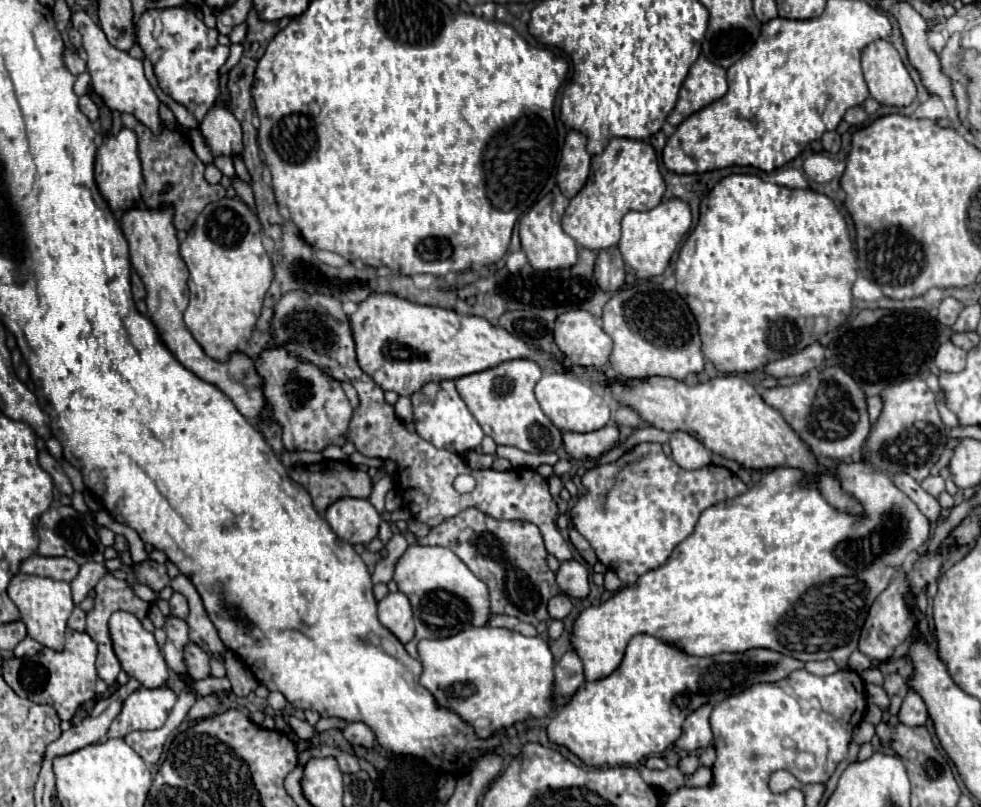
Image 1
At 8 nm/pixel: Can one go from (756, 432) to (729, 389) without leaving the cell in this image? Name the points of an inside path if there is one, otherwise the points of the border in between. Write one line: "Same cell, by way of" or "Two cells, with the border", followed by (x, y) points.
Same cell, by way of (746, 409)

